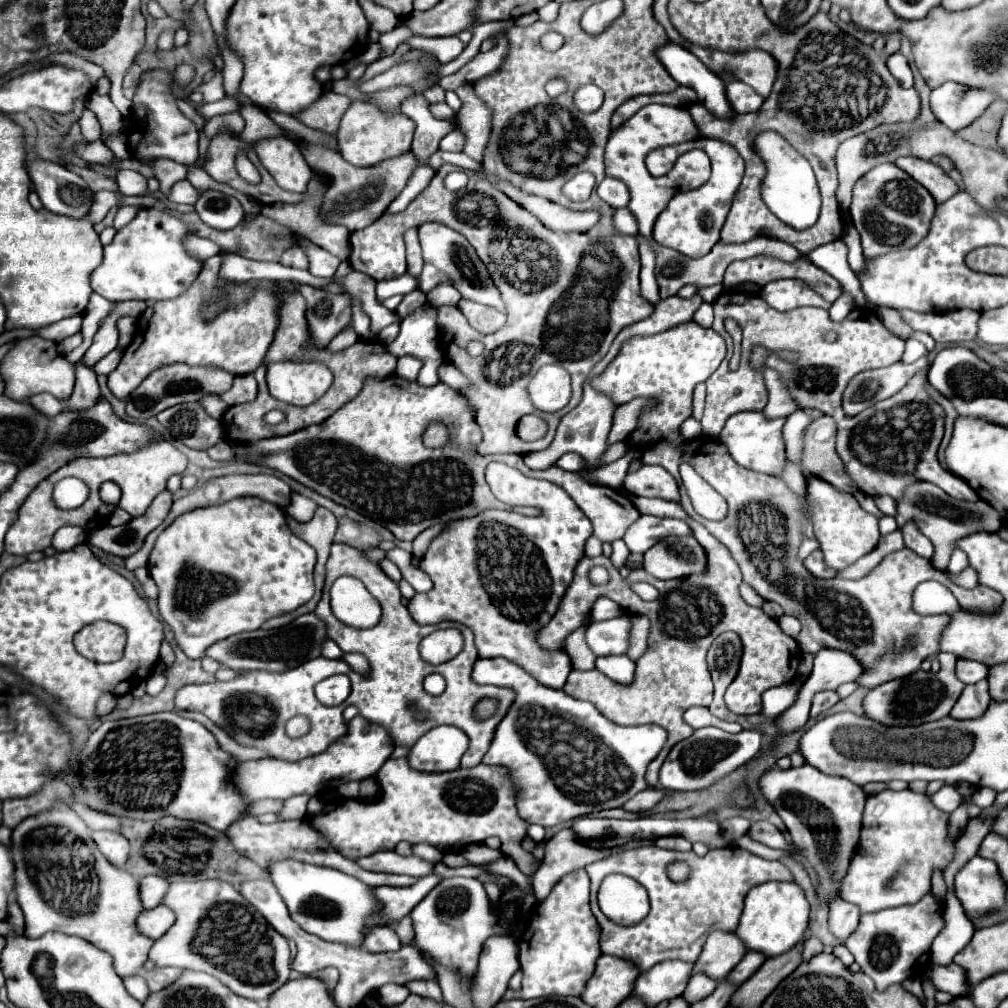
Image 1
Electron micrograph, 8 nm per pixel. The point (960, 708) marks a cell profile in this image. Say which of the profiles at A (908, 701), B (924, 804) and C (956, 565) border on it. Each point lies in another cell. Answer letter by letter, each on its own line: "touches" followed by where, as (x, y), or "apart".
A: touches (957, 700)
B: apart
C: apart

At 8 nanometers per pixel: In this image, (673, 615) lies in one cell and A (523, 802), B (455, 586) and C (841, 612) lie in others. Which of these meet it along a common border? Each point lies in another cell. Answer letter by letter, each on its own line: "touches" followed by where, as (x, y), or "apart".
A: touches (624, 726)
B: touches (555, 612)
C: touches (724, 546)

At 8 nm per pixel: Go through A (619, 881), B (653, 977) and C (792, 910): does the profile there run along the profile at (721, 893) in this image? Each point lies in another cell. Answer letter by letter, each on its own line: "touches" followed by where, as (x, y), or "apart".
A: touches (635, 881)
B: touches (668, 959)
C: touches (753, 887)

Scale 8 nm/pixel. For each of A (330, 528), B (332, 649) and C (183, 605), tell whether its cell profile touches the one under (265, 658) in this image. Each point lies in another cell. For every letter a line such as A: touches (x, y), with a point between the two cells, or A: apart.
A: touches (295, 618)
B: touches (321, 646)
C: touches (228, 637)

